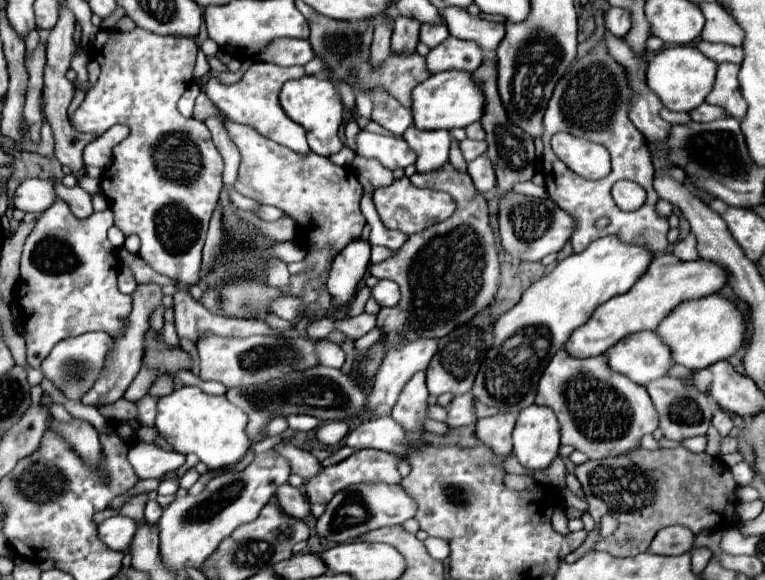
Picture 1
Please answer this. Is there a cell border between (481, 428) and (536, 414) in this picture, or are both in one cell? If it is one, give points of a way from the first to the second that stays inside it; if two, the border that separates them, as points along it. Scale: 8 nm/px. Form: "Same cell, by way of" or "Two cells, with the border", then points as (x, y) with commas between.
Two cells, with the border (511, 455), (513, 448), (512, 432), (515, 428), (517, 415)

